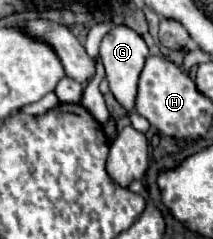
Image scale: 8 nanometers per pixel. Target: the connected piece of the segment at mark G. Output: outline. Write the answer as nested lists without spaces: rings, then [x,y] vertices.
[[[114,26],[104,38],[102,38],[102,44],[100,44],[100,58],[102,58],[102,64],[106,68],[106,78],[108,78],[108,84],[110,84],[110,90],[112,94],[116,96],[116,100],[124,106],[124,110],[128,112],[128,118],[132,122],[132,126],[146,134],[150,130],[150,122],[142,116],[136,114],[134,110],[134,100],[136,100],[136,86],[138,86],[138,76],[144,68],[144,60],[148,56],[148,46],[146,42],[142,40],[140,34],[136,34],[132,28],[128,26]]]

